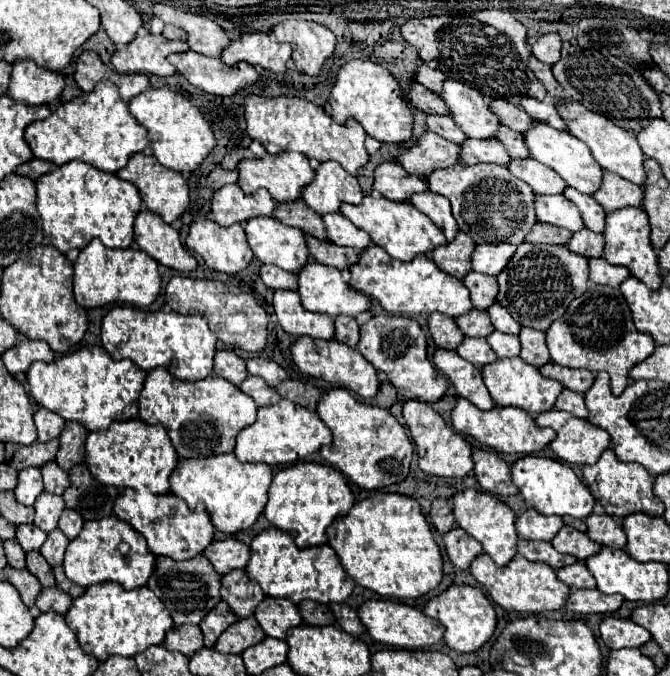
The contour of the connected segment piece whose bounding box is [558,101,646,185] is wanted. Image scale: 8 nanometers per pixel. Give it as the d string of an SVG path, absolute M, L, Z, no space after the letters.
M564 101L562 105L558 105L558 111L560 111L560 115L564 115L564 121L568 123L570 133L590 147L592 155L596 157L596 161L600 163L602 169L622 175L624 179L630 179L636 185L646 183L646 173L642 167L646 161L646 155L642 153L642 149L636 141L636 135L630 135L622 127L604 119L604 115L596 115L596 113L588 111L586 107L580 107L580 103L576 103L576 101Z

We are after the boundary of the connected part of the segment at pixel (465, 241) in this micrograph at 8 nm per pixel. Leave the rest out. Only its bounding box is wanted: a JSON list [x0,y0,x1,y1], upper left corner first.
[432,231,476,279]

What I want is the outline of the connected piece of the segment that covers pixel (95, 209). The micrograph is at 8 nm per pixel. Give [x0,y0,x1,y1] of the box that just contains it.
[36,161,142,251]

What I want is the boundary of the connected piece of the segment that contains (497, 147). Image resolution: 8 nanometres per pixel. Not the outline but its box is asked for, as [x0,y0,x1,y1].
[460,139,510,165]

